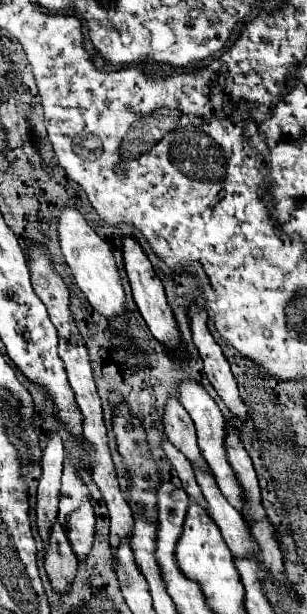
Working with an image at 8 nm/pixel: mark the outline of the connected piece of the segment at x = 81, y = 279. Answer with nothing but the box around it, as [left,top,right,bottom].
[58,209,126,319]

